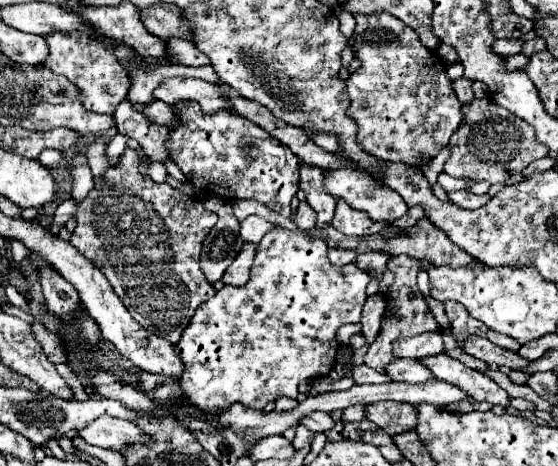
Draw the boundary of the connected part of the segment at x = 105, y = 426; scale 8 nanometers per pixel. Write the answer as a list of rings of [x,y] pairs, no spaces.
[[[100,417],[98,421],[92,421],[86,429],[80,429],[78,435],[90,443],[90,445],[98,445],[98,447],[106,447],[106,449],[124,449],[130,443],[144,443],[148,441],[148,437],[138,431],[136,425],[128,423],[128,421],[118,421],[114,417]]]

